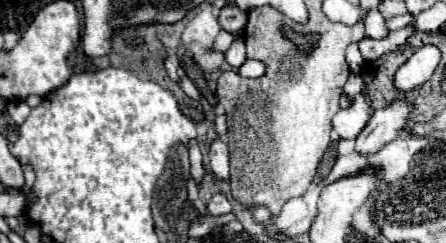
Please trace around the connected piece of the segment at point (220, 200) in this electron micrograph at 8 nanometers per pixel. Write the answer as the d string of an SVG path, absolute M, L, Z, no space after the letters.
M222 193L212 195L212 199L208 201L208 211L230 211L230 209L232 209L232 205Z

